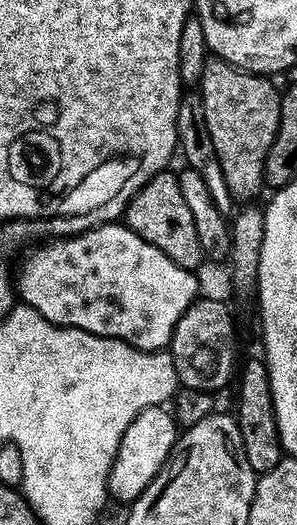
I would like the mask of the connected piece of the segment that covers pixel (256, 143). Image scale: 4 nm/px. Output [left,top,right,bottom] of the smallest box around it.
[197,58,281,202]

